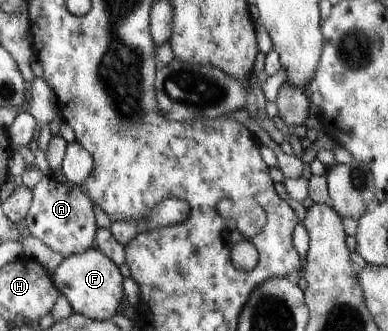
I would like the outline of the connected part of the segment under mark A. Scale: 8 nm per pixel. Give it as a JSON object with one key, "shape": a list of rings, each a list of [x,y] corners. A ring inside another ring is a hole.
{"shape":[[[51,173],[43,176],[32,190],[32,202],[25,219],[29,233],[64,258],[79,255],[95,246],[98,227],[93,206],[82,187],[70,182],[64,175]]]}

